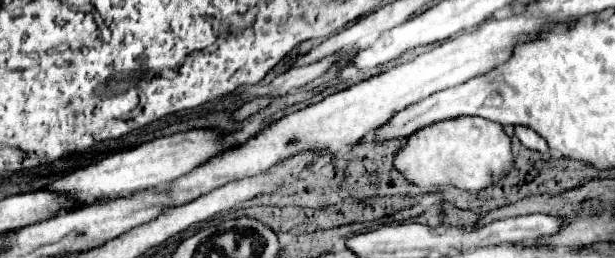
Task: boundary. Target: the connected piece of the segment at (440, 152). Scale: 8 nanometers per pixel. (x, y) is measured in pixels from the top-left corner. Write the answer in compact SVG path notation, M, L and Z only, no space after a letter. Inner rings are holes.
M461 115L449 121L439 121L413 133L407 143L395 153L393 167L411 183L423 189L457 187L465 193L479 195L487 187L505 179L515 165L511 153L511 137L501 123Z

